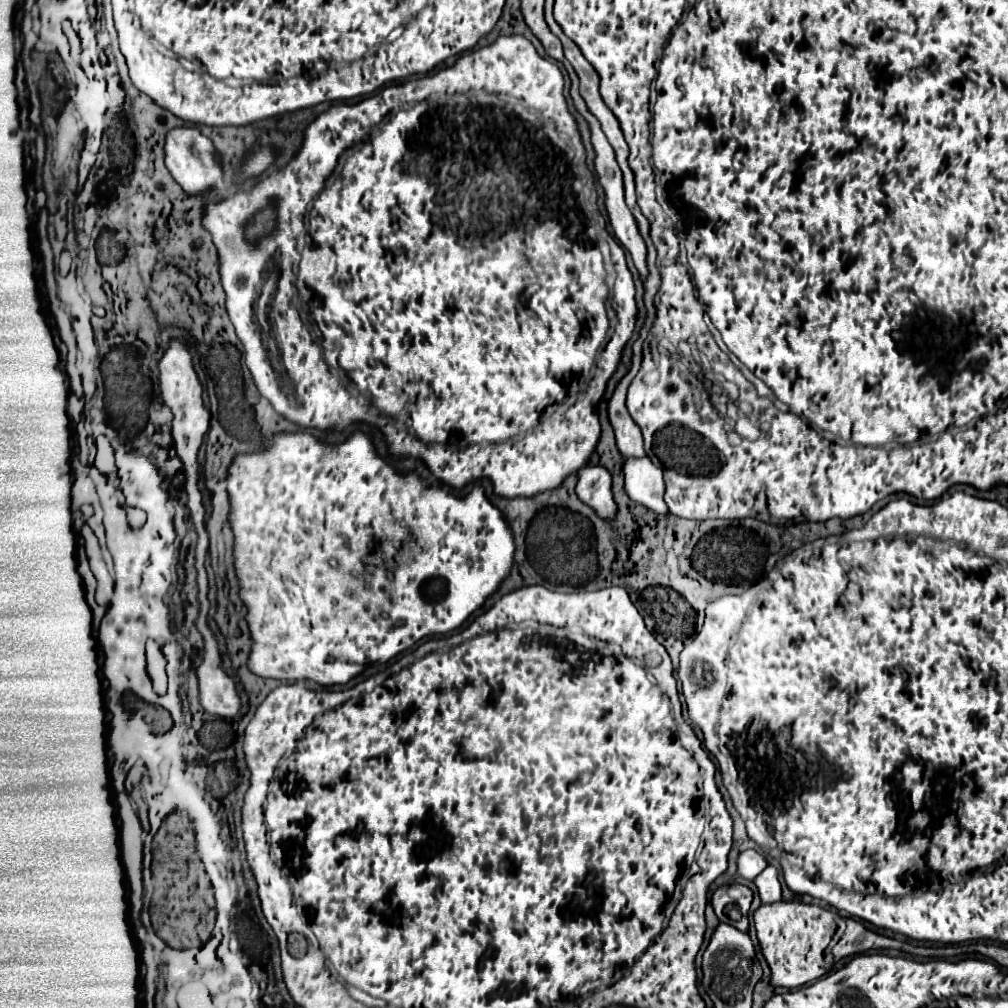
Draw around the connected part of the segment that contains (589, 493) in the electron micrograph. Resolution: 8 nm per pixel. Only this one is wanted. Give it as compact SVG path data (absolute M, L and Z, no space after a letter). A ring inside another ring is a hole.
M584 466L578 472L576 494L602 520L606 520L606 522L616 520L618 506L616 506L614 494L612 494L612 476L604 466Z

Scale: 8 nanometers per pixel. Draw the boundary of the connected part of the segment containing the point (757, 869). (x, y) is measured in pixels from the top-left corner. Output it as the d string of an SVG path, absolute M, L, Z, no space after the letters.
M746 850L738 856L738 874L746 880L754 880L758 874L762 874L764 866L768 866L766 858L756 850Z

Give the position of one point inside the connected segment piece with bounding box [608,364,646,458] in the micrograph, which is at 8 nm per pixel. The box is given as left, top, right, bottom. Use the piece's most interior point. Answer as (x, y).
(630, 443)

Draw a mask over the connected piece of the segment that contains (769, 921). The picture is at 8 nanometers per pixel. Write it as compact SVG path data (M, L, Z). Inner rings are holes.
M802 902L762 904L754 912L754 926L758 932L762 954L768 960L768 966L772 970L774 986L798 988L826 974L824 950L828 948L836 932L836 922L830 910L802 904Z

